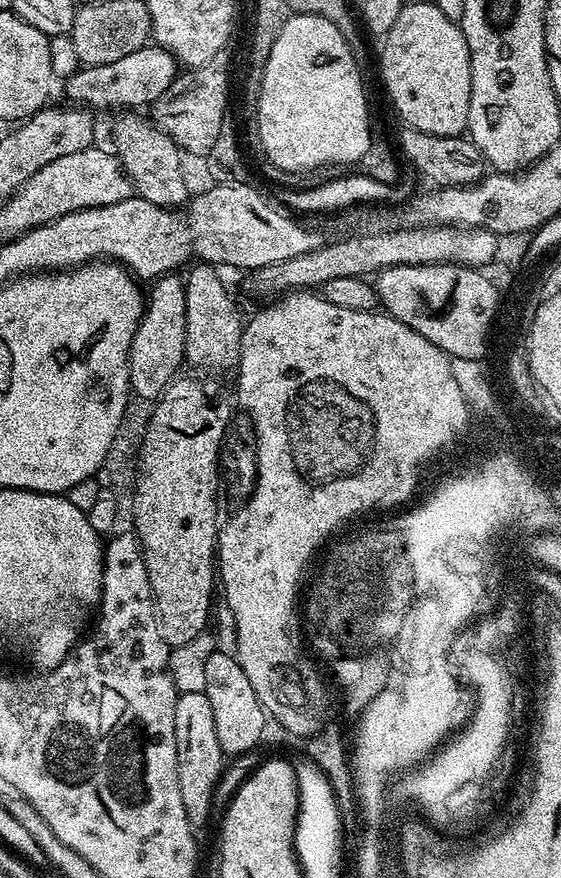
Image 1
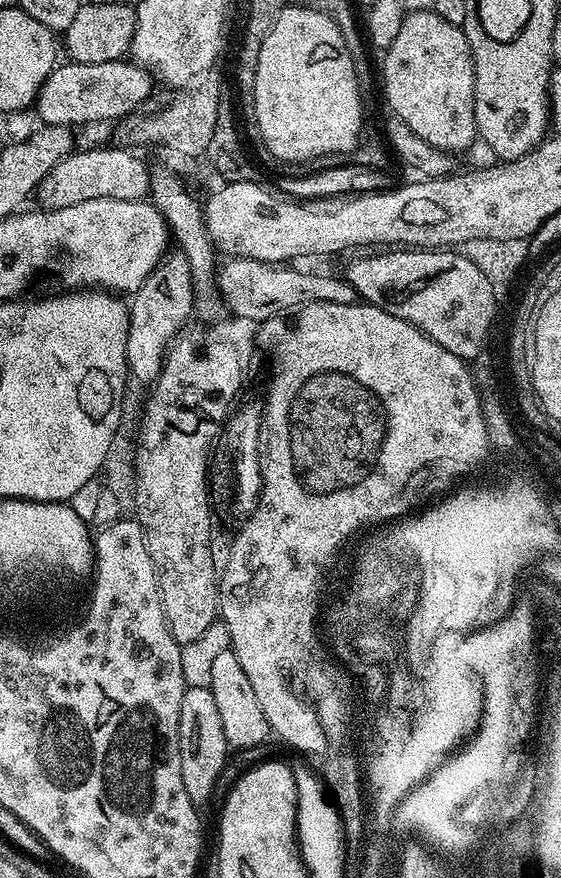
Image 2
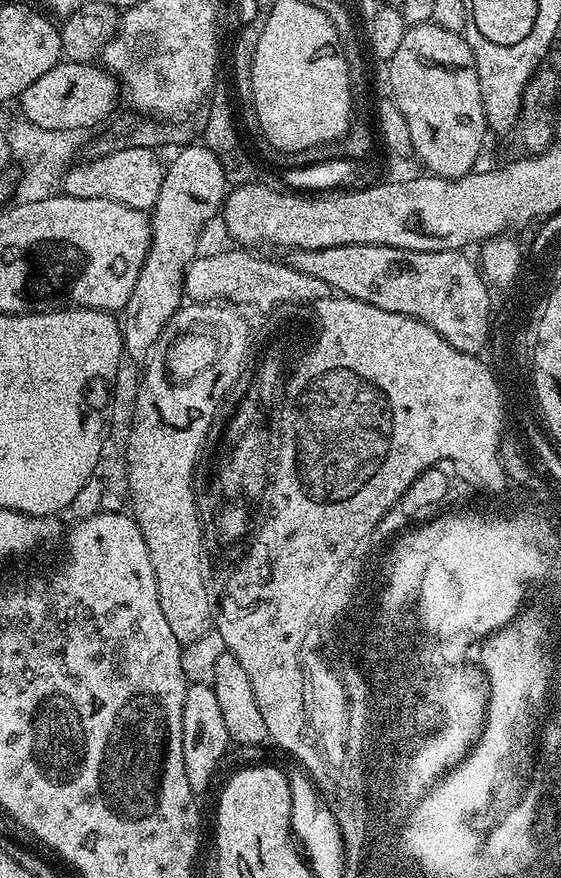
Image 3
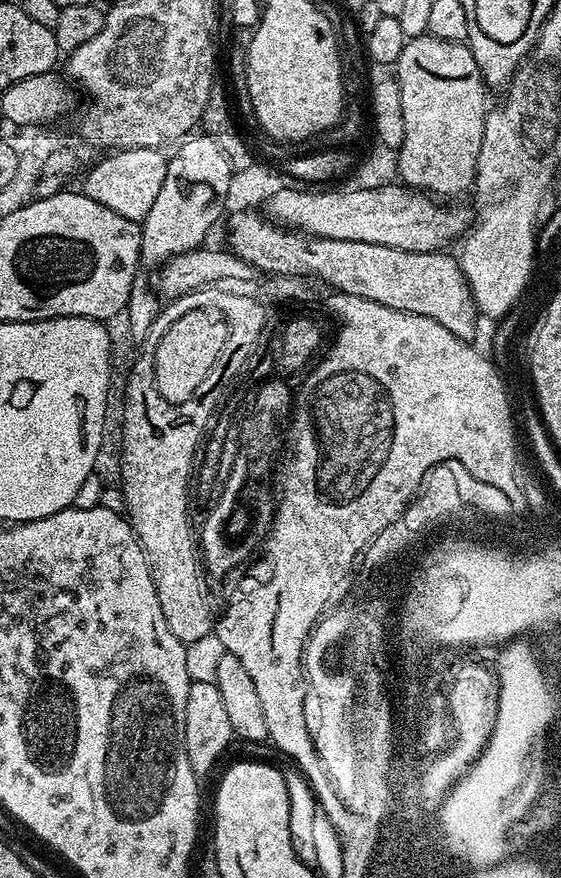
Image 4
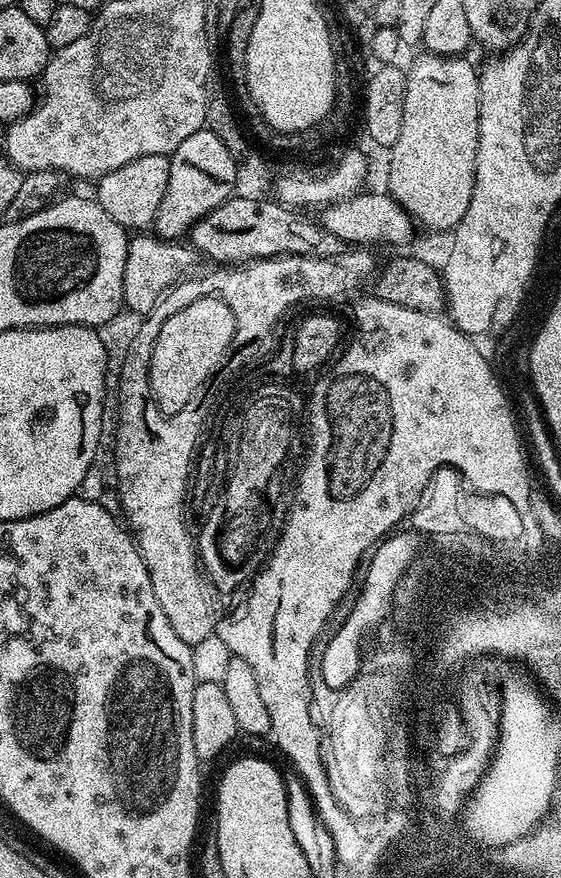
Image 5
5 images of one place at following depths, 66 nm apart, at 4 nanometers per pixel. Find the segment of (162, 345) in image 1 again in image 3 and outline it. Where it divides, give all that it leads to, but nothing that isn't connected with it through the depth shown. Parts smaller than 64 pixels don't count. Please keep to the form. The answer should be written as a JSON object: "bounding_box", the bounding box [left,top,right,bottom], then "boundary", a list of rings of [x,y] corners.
{"bounding_box":[120,142,226,361],"boundary":[[[197,142],[184,148],[164,170],[162,190],[158,194],[158,202],[150,209],[152,221],[152,241],[148,247],[148,257],[138,274],[138,282],[134,282],[134,291],[130,293],[130,302],[122,310],[120,333],[124,336],[124,351],[127,359],[147,361],[149,352],[158,342],[162,330],[174,318],[174,314],[185,303],[184,270],[198,255],[196,247],[200,244],[200,235],[204,232],[204,224],[221,215],[226,199],[226,181],[222,174],[222,166],[218,158],[203,143]]]}

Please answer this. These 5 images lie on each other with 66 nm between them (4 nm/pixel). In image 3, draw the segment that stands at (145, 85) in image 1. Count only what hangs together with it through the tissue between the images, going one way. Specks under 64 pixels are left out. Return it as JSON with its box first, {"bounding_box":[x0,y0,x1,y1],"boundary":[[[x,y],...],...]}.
{"bounding_box":[18,62,122,130],"boundary":[[[61,62],[46,70],[34,86],[26,86],[20,95],[18,112],[21,117],[42,130],[69,130],[75,127],[95,129],[103,125],[117,111],[116,103],[122,100],[122,89],[103,67],[95,63],[73,64]]]}

